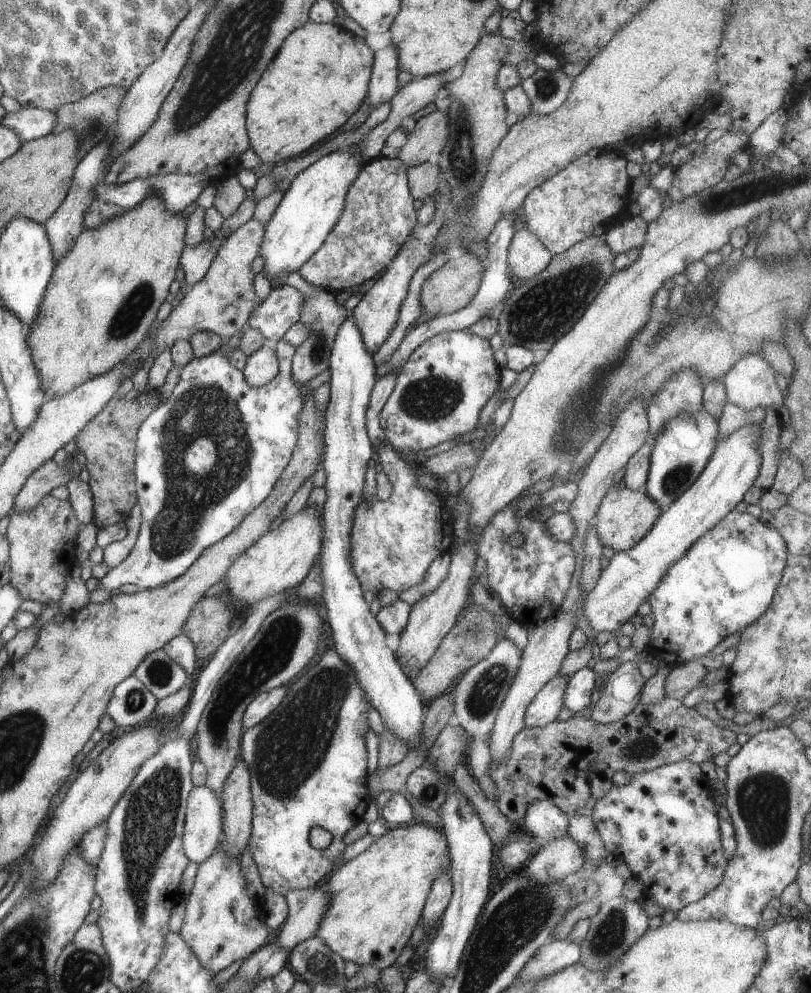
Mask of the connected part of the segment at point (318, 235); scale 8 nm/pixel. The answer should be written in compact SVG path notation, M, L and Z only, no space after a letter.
M350 146L345 152L328 153L290 178L289 187L264 225L264 235L258 250L258 254L263 256L263 271L268 280L279 273L297 271L321 246L325 236L337 222L345 193L363 165L356 148Z

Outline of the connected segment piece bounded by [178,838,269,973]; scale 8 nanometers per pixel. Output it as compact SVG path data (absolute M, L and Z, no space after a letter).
M222 838L213 852L203 862L198 863L194 883L185 902L185 915L178 934L195 953L200 965L212 973L227 968L237 960L244 960L269 939L267 927L262 922L261 905L257 904L257 897L249 898L242 872L239 872L239 859L232 859L226 854Z

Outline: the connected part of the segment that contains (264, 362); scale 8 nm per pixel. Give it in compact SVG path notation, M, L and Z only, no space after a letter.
M261 345L246 358L245 366L240 371L250 387L257 388L267 384L278 373L275 351Z

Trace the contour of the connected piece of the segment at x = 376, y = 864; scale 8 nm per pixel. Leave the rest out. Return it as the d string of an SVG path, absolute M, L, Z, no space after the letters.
M415 819L407 825L393 827L387 829L385 834L375 837L372 844L367 846L365 850L357 854L354 858L338 865L323 881L323 888L330 894L330 902L323 913L321 922L317 927L315 937L319 937L335 955L339 955L342 960L351 961L359 965L373 965L380 971L387 966L394 964L395 959L400 955L402 948L406 945L413 928L420 918L421 909L424 907L426 896L430 891L431 883L434 878L448 868L448 844L446 843L444 834L440 829L435 829L431 825L419 822Z

